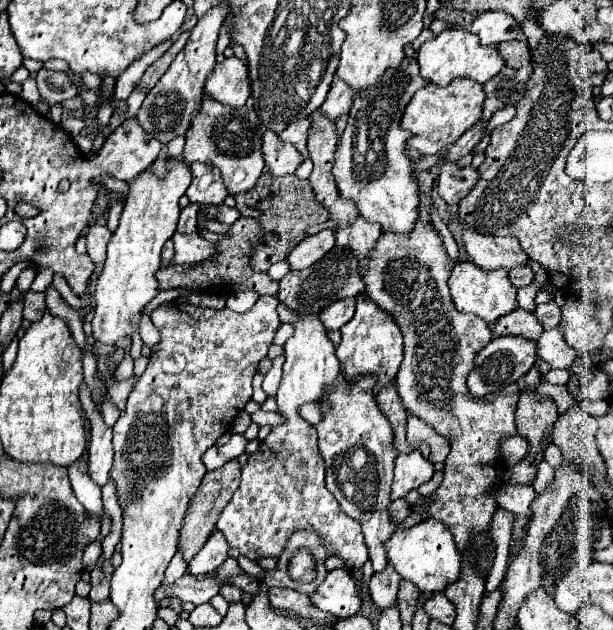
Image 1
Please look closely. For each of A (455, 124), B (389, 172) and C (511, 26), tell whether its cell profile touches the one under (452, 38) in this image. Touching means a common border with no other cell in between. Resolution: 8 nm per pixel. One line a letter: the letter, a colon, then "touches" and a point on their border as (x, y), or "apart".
A: touches (454, 79)
B: touches (419, 71)
C: touches (479, 39)

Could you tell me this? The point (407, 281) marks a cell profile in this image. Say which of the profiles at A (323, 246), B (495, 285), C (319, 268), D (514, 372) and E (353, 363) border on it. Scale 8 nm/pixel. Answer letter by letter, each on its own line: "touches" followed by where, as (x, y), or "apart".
A: apart
B: touches (451, 294)
C: touches (365, 285)
D: touches (470, 371)
E: touches (397, 325)

